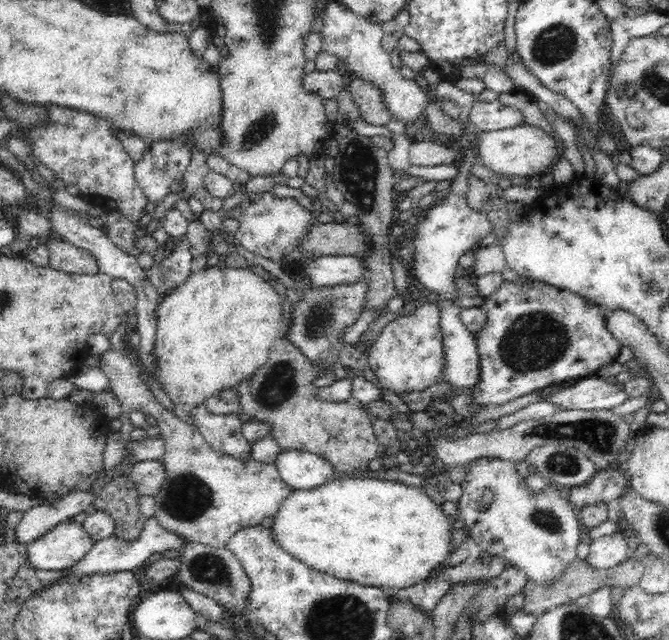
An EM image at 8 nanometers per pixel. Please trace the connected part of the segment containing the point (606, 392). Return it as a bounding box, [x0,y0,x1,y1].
[549,376,628,410]

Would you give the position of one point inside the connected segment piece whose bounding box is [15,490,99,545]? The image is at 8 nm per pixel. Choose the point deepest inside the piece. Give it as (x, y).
(38, 520)

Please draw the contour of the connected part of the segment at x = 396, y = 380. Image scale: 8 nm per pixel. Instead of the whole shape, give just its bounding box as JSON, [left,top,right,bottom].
[367,294,446,392]

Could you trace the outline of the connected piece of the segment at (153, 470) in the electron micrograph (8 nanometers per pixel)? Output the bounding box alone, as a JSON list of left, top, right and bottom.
[129,459,166,496]

